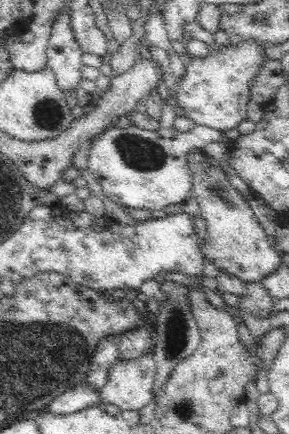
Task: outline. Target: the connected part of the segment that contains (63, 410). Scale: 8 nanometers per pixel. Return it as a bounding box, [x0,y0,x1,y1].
[41,382,102,415]

